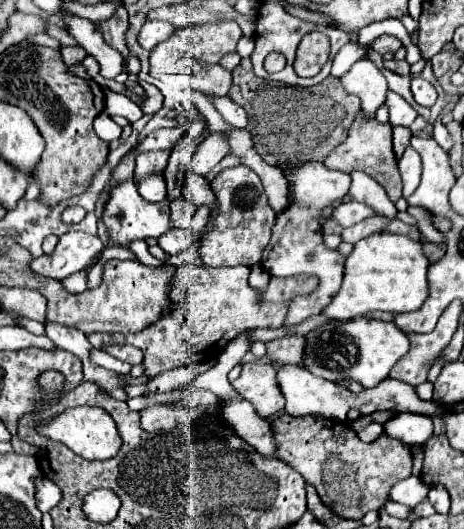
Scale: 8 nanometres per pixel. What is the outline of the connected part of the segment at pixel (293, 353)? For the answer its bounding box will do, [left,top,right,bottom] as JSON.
[266,335,304,365]

